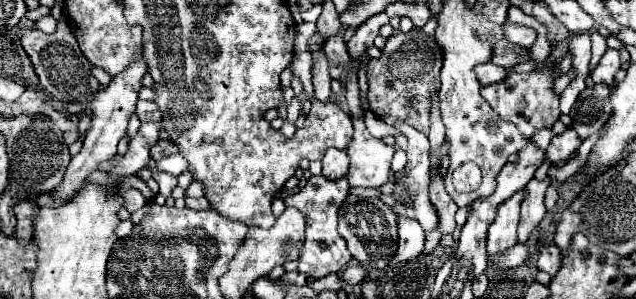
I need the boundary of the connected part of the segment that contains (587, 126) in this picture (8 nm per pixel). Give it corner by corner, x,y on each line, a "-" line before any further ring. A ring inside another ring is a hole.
595,85
587,87
575,101
571,109
573,129
577,131
579,139
585,141
589,135
597,133
603,127
603,121
611,115
611,103
609,103
609,85

